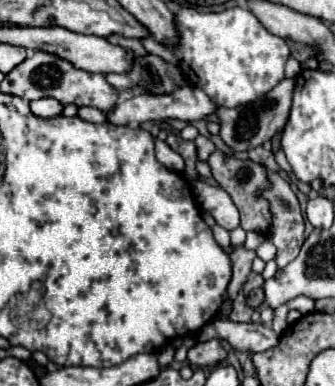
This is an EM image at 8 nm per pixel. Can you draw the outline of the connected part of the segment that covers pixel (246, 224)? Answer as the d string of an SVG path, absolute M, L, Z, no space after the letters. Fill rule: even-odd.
M216 150L212 152L212 156L208 158L208 164L212 168L212 178L218 182L218 186L222 186L232 202L236 204L238 212L240 212L240 226L248 232L248 230L254 230L254 232L260 232L260 234L266 234L268 228L270 228L270 204L268 200L262 196L264 190L268 190L272 184L268 180L268 170L266 166L258 164L258 162L252 162L252 160L240 160L240 158L234 158L234 156L228 156L224 154L222 150ZM244 166L246 166L246 178L244 178Z

